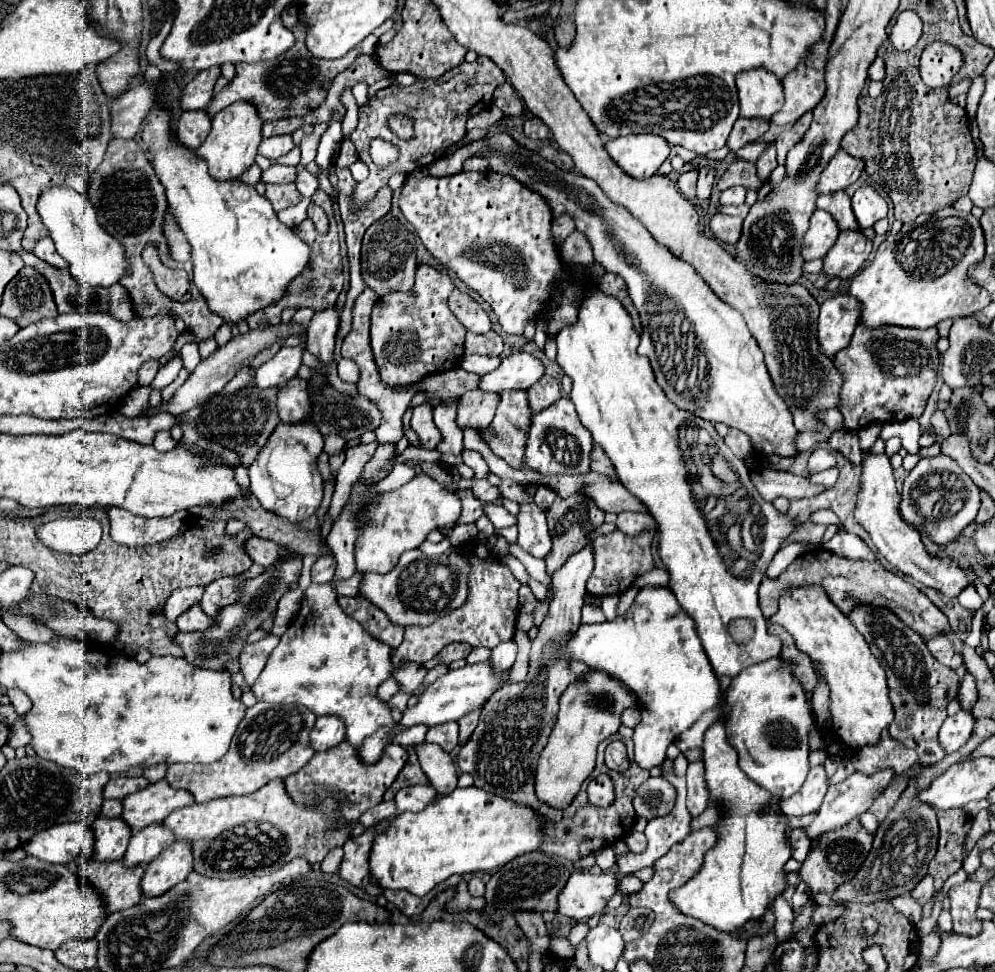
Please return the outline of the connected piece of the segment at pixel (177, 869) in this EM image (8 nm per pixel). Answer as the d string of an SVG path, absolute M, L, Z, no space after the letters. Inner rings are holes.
M173 842L165 852L161 852L151 864L145 866L145 874L141 878L143 896L155 898L157 894L165 894L177 882L183 882L193 870L193 852L187 842Z

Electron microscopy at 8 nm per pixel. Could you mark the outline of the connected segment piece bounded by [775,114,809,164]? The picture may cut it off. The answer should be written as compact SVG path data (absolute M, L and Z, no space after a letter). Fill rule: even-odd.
M809 114L803 116L799 122L795 122L791 128L783 130L783 132L777 136L775 146L777 146L777 162L779 162L779 164L785 164L787 152L805 136L807 128L809 128Z

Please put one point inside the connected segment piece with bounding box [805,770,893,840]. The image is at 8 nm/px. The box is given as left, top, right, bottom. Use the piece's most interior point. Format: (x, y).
(842, 803)

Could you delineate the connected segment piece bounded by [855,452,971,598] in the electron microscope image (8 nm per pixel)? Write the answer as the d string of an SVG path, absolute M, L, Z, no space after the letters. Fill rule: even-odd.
M863 454L863 474L861 474L861 490L857 498L857 508L855 508L855 518L857 522L871 534L873 544L877 550L885 556L889 564L893 564L901 574L911 576L913 580L931 586L939 590L941 594L949 598L957 598L967 586L971 586L971 580L963 572L957 560L953 558L937 558L927 554L919 532L911 526L905 524L901 514L899 514L899 502L901 496L895 488L895 478L893 478L893 468L889 464L889 458L885 454Z

